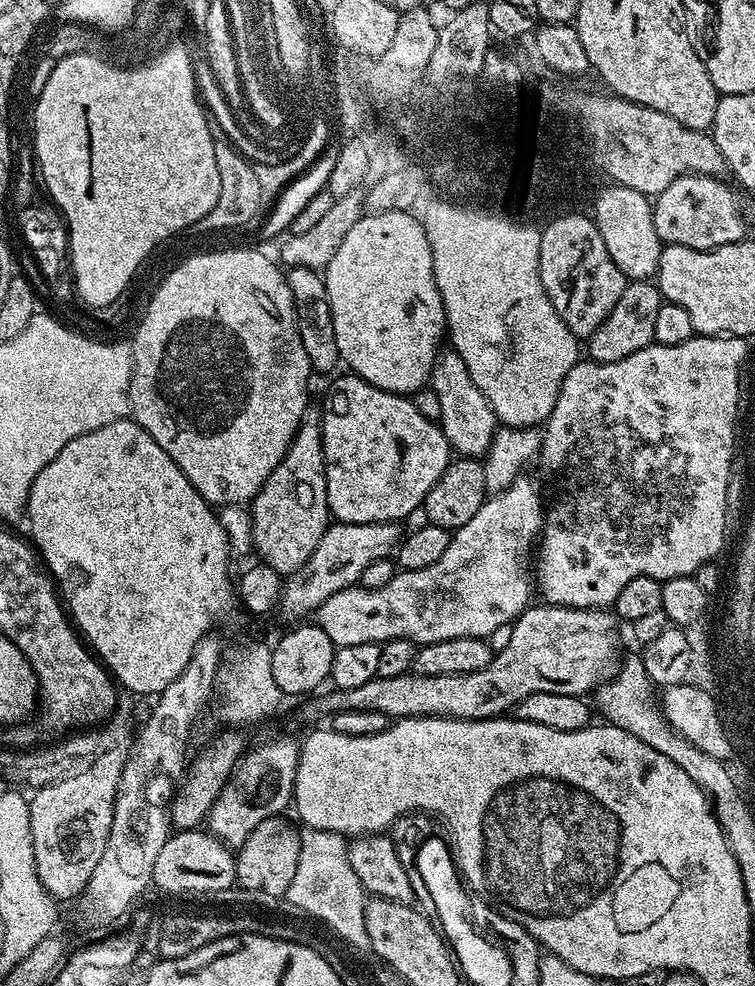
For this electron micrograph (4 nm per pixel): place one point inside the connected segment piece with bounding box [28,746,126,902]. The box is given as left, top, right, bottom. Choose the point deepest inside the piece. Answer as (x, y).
(70, 820)

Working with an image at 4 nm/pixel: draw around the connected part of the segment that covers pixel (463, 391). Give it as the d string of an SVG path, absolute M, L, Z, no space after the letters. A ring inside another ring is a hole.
M444 350L436 357L430 387L434 390L434 394L438 394L438 403L442 406L438 423L444 431L449 449L460 458L483 457L494 438L498 421L482 390L474 386L474 378L470 378L470 370L466 370L466 362L462 362L458 353Z

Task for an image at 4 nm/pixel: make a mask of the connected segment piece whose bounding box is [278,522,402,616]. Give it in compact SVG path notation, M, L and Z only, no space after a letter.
M396 522L391 524L329 523L318 546L314 546L314 554L310 554L308 561L285 579L284 593L280 595L278 605L279 611L284 611L288 616L304 616L307 612L309 615L315 613L322 601L330 598L330 594L359 585L362 570L366 570L370 562L391 557L397 551L402 539L400 528L401 525Z

